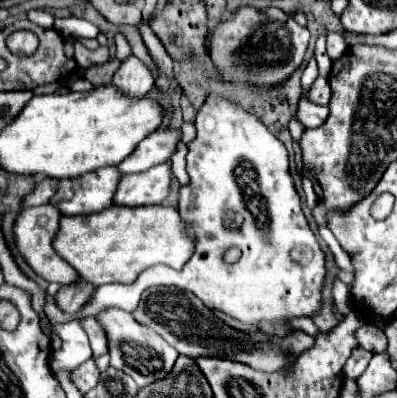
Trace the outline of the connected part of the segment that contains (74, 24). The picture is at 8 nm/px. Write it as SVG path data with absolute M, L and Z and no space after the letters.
M65 16L65 18L55 18L55 26L53 26L63 38L67 36L85 36L85 38L97 38L99 28L87 20L75 18L75 16Z

